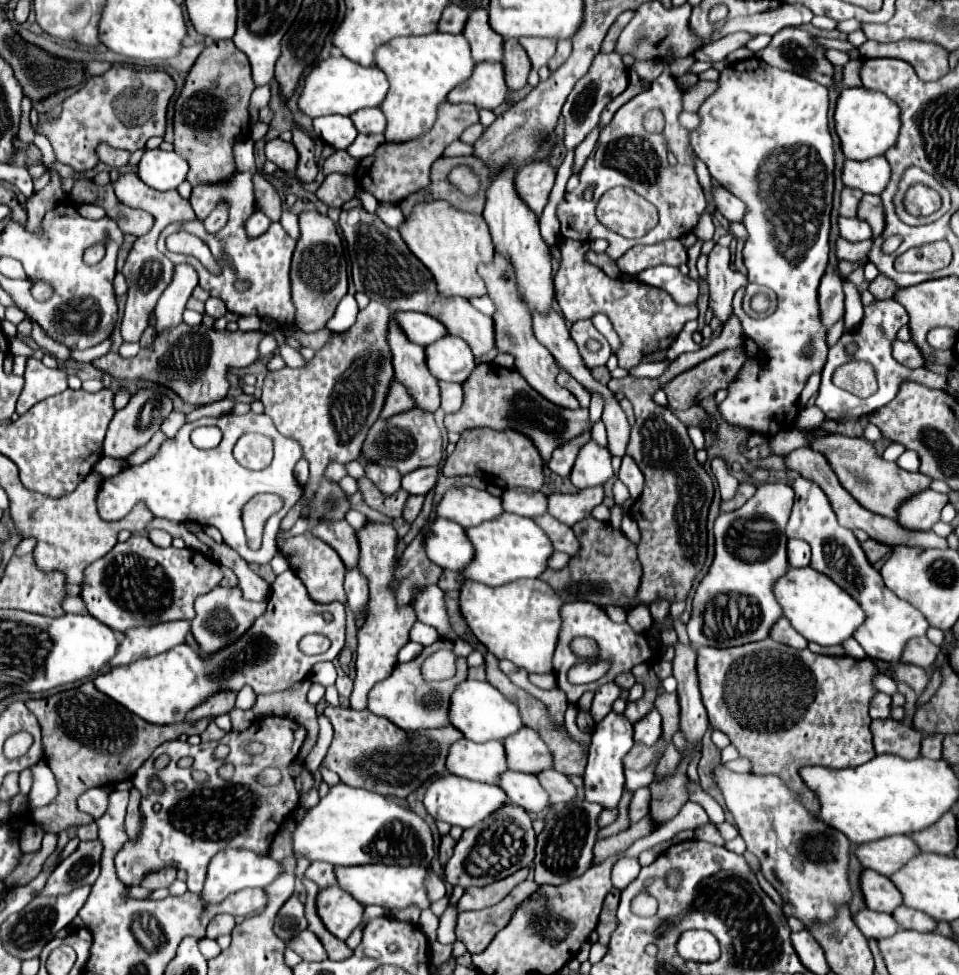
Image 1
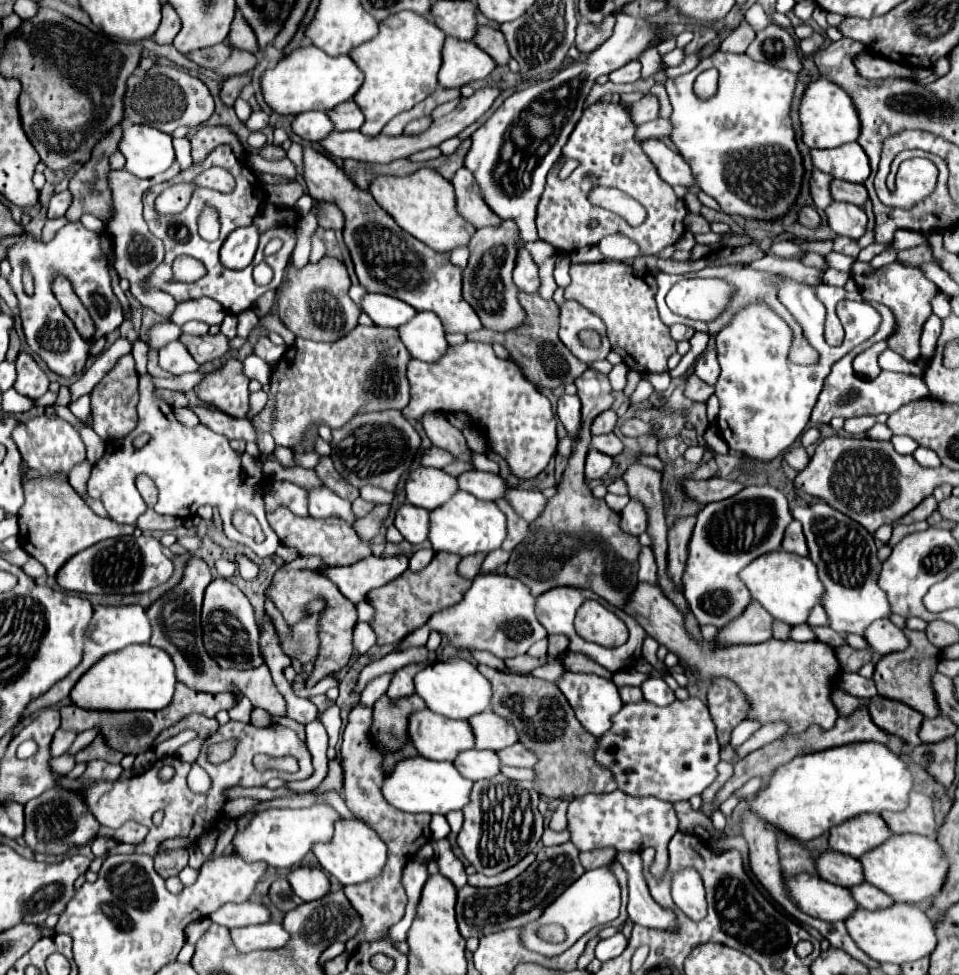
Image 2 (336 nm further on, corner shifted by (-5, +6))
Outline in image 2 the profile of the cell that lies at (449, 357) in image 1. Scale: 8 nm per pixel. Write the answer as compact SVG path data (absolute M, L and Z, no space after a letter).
M419 311L407 325L397 327L399 337L411 357L421 361L437 361L445 349L445 329L439 321L439 317L431 311Z

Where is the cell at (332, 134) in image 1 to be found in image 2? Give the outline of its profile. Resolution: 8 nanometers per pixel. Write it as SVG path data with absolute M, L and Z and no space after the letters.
M311 111L311 113L301 113L295 115L295 119L291 121L291 129L295 135L299 135L301 139L307 141L321 141L323 137L327 137L333 131L333 123L327 117L327 113L319 113L319 111Z

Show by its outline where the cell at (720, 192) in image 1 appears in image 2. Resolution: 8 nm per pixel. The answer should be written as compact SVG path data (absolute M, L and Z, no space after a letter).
M645 139L641 145L643 151L647 151L647 157L651 157L661 179L665 179L669 185L695 187L695 179L691 177L689 165L675 149L667 147L667 143L663 143L661 139Z

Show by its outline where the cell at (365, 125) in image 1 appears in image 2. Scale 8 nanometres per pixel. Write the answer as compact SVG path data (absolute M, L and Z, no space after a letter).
M345 101L343 105L337 105L333 111L329 109L327 115L331 117L333 125L337 131L353 131L353 129L361 129L363 125L363 113L361 109L355 105L355 101Z

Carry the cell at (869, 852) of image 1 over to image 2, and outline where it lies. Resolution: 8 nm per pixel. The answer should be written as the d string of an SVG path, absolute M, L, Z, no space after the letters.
M863 813L863 817L851 817L851 821L835 825L835 829L829 831L829 849L859 859L889 837L891 831L879 815Z

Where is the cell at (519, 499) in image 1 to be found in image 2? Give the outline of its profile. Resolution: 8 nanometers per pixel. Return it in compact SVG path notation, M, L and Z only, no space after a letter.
M477 469L461 473L457 477L457 485L461 491L467 491L477 499L485 499L485 501L501 499L507 491L507 483L499 475L477 471Z

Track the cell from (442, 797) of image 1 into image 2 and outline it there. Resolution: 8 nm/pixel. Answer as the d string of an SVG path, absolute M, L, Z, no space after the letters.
M411 757L399 761L391 773L385 775L383 781L383 797L393 805L395 809L407 811L407 813L449 813L453 809L461 809L469 803L473 781L459 775L459 771L453 767L453 763L441 763L431 761L425 757Z

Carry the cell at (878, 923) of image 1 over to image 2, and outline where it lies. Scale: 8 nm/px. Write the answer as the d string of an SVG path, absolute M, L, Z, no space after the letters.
M799 873L799 877L783 877L783 881L783 885L787 885L787 897L811 917L823 921L845 921L859 907L849 889L831 885L821 877Z

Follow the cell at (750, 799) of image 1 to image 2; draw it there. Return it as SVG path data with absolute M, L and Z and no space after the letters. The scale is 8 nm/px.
M689 697L685 701L675 699L665 707L649 701L625 703L623 709L611 719L611 731L597 739L595 763L609 769L615 777L617 789L627 795L659 797L661 801L669 803L689 801L693 795L701 795L717 777L715 765L719 763L719 743L715 735L715 723L711 721L707 705L697 697Z

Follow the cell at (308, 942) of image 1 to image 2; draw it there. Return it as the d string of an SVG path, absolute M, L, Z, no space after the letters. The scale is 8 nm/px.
M261 923L241 929L229 929L235 949L249 953L255 949L279 949L289 941L289 933L279 923Z

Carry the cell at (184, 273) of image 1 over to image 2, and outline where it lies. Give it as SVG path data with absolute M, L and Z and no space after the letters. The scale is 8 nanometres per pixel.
M173 341L159 351L159 365L161 365L161 369L165 369L173 375L191 373L191 371L199 369L199 365L187 353L187 349L181 341Z

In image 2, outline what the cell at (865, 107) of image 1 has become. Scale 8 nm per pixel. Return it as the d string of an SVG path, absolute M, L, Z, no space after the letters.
M817 79L813 81L803 97L801 97L801 107L799 107L799 121L801 121L801 141L809 149L831 149L839 147L843 143L857 141L859 137L859 117L853 107L851 97L835 83L827 79Z

